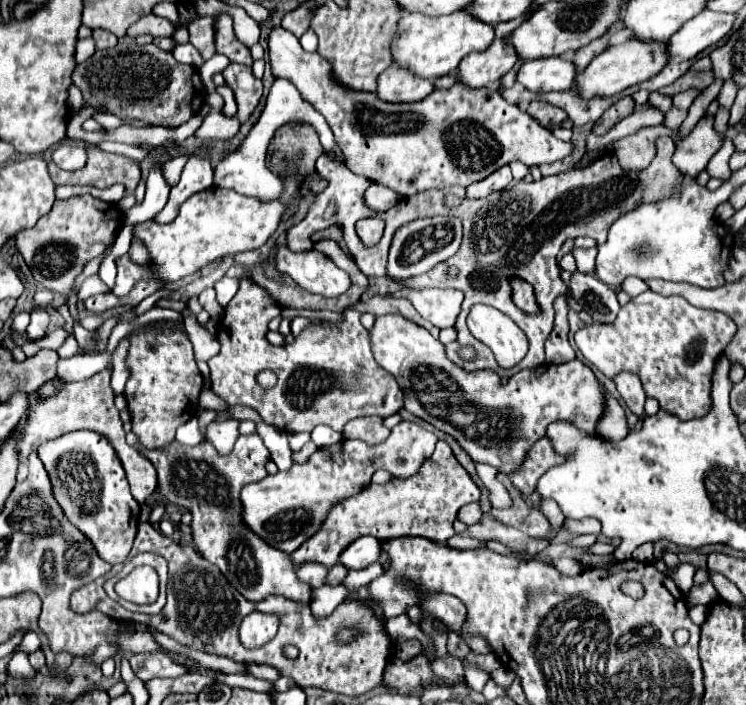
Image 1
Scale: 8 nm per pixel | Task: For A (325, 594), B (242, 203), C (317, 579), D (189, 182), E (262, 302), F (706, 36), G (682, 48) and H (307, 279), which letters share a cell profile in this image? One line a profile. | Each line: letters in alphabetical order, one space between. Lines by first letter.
A
B
C
D
E
F G
H

